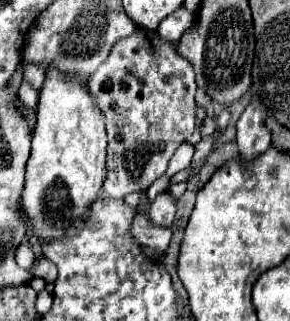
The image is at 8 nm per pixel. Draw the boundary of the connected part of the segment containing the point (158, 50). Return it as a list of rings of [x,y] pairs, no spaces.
[[[137,29],[135,35],[121,39],[111,57],[91,75],[89,91],[95,99],[95,105],[105,117],[107,127],[107,169],[109,175],[103,183],[103,193],[111,199],[123,199],[129,193],[143,193],[149,185],[165,175],[169,159],[175,149],[191,137],[195,131],[195,73],[191,63],[175,53],[171,45],[167,45],[157,31]]]

